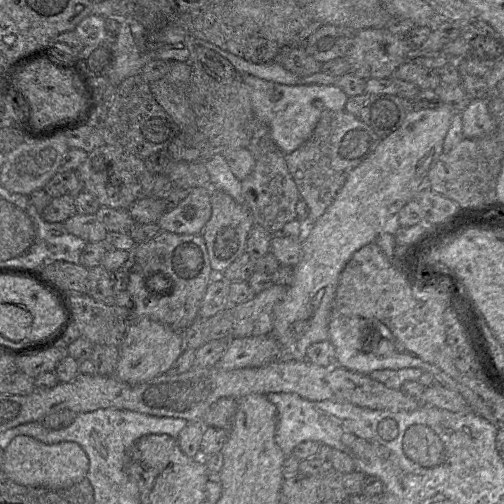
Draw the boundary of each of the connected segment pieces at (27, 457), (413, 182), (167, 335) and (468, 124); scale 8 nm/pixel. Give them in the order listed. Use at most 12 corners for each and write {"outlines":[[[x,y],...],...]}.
{"outlines":[[[13,438],[1,471],[24,486],[61,490],[84,480],[77,443]],[[413,109],[302,237],[278,360],[329,340],[343,269],[427,187],[455,113]],[[135,317],[114,376],[139,384],[165,374],[184,351],[181,332]],[[472,99],[461,112],[464,138],[496,130],[488,101]]]}

